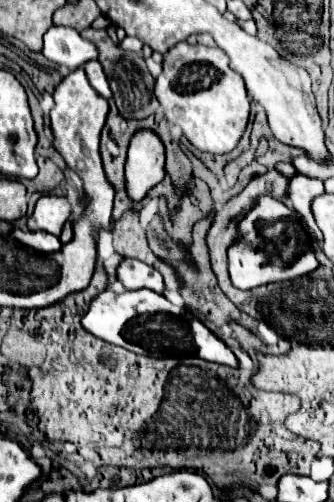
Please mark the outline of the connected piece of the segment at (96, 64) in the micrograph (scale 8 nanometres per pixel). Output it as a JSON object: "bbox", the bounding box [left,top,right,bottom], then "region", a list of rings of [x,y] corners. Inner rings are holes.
{"bbox":[84,61,112,99],"region":[[[88,61],[86,65],[84,65],[84,71],[86,71],[86,75],[88,75],[88,81],[90,81],[90,85],[102,95],[102,97],[106,97],[106,99],[110,99],[112,97],[112,89],[108,87],[108,79],[106,79],[106,75],[104,75],[104,71],[102,71],[102,65],[100,65],[100,61]]]}

